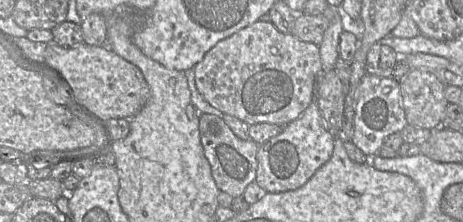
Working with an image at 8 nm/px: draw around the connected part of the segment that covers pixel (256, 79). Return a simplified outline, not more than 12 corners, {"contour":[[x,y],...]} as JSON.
{"contour":[[257,21],[194,67],[214,108],[286,126],[315,99],[319,46]]}

